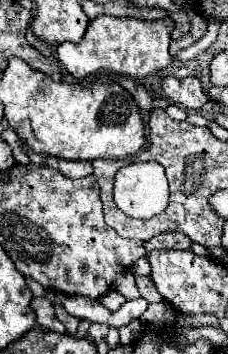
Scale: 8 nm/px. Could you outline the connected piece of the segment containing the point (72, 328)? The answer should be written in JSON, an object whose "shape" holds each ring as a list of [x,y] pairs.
{"shape":[[[56,305],[56,315],[58,315],[58,319],[66,325],[68,335],[74,335],[74,337],[76,337],[76,333],[78,333],[78,327],[80,327],[80,321],[82,321],[82,319],[78,319],[78,317],[74,317],[74,315],[68,315],[60,305]]]}

